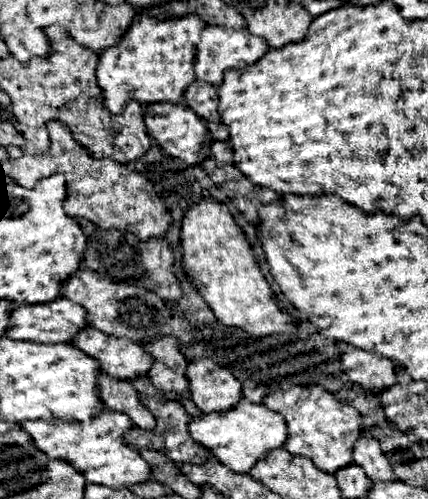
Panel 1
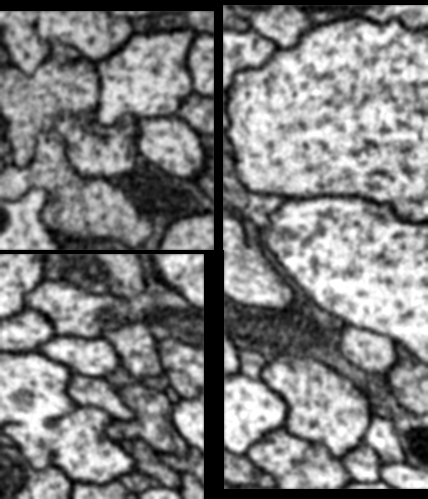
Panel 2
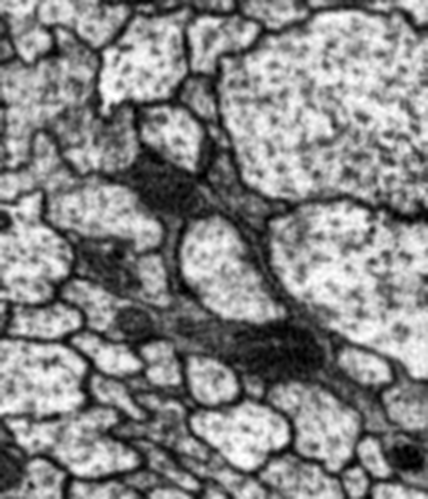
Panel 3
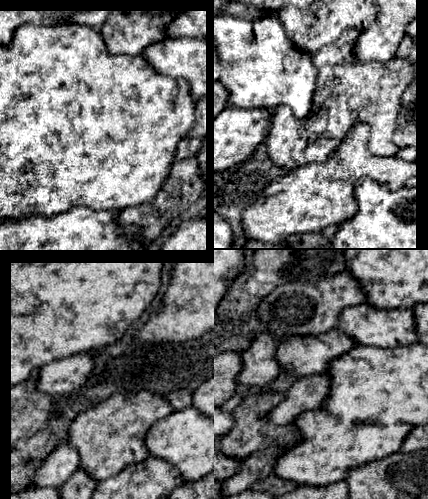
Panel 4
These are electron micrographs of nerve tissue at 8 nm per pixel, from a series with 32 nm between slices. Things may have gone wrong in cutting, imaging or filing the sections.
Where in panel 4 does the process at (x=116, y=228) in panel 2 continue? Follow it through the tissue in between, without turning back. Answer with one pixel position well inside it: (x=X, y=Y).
(x=314, y=196)

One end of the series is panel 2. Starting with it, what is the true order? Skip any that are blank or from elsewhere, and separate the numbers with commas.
2, 3, 1, 4

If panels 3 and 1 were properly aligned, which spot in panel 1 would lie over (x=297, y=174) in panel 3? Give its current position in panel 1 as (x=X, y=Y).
(x=283, y=163)

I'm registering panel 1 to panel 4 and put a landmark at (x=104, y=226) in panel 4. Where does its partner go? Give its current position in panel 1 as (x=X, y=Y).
(x=302, y=213)

